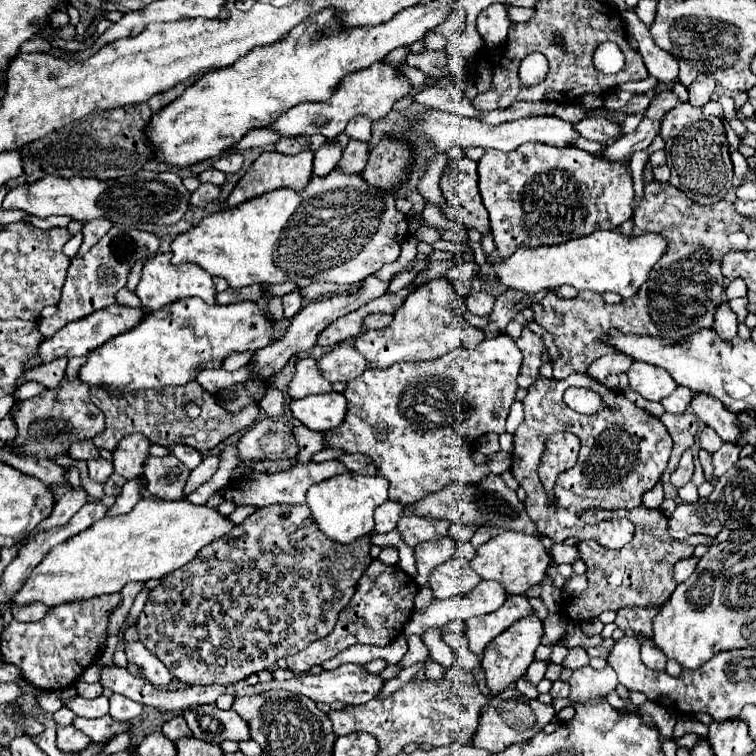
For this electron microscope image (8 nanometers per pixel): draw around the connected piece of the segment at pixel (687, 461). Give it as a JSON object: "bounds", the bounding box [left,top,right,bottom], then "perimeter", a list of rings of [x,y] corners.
{"bounds":[670,450,694,488],"perimeter":[[[686,450],[686,452],[682,454],[682,458],[680,458],[678,468],[672,472],[670,482],[672,482],[676,488],[682,488],[684,484],[688,484],[688,482],[690,482],[692,472],[694,472],[694,456],[692,456],[692,452],[690,452],[690,450]]]}

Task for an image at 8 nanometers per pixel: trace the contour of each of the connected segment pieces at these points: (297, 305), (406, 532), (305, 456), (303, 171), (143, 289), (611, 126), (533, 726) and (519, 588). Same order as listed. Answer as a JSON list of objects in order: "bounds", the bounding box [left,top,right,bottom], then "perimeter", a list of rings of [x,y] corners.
[{"bounds":[280,292,302,318],"perimeter":[[[298,292],[284,294],[284,296],[280,296],[280,300],[282,300],[282,306],[284,306],[284,316],[286,318],[292,318],[302,308],[302,296]]]},{"bounds":[398,516,448,548],"perimeter":[[[404,516],[398,520],[402,540],[412,548],[426,540],[448,536],[448,526],[446,520],[426,520],[420,516]]]},{"bounds":[292,426,326,462],"perimeter":[[[298,426],[292,430],[298,444],[300,444],[300,454],[298,454],[298,460],[300,462],[306,462],[306,460],[312,460],[312,456],[316,452],[320,452],[322,448],[326,448],[326,444],[322,444],[322,432],[314,432],[306,426]]]},{"bounds":[228,152,312,206],"perimeter":[[[262,152],[256,162],[248,168],[248,172],[240,178],[240,182],[236,184],[236,188],[232,190],[232,194],[228,196],[228,206],[238,206],[246,200],[252,200],[256,196],[262,196],[266,192],[278,190],[278,188],[292,188],[296,192],[302,192],[310,178],[312,178],[312,152],[300,152],[296,156],[286,156],[280,152]]]},{"bounds":[136,252,216,308],"perimeter":[[[172,252],[166,254],[156,254],[144,262],[142,268],[142,278],[136,288],[136,296],[142,300],[144,308],[162,308],[164,304],[170,304],[174,300],[186,298],[186,296],[198,296],[206,304],[214,304],[216,296],[216,286],[214,286],[214,276],[210,276],[204,268],[198,268],[198,264],[170,264]]]},{"bounds":[574,116,622,142],"perimeter":[[[588,116],[580,122],[574,124],[576,130],[588,138],[588,140],[598,140],[598,142],[614,142],[622,136],[622,126],[616,122],[610,122],[608,118],[600,116]]]},{"bounds":[472,688,556,754],"perimeter":[[[506,688],[506,692],[500,692],[498,696],[488,700],[488,704],[480,716],[480,726],[472,736],[472,744],[478,748],[486,748],[492,754],[498,754],[504,748],[508,748],[510,744],[526,742],[532,736],[536,736],[554,716],[556,716],[556,710],[552,704],[542,704],[540,700],[526,698],[516,688]]]},{"bounds":[472,532,550,594],"perimeter":[[[502,532],[496,538],[490,538],[476,550],[472,568],[480,574],[482,580],[498,580],[504,584],[508,594],[524,594],[534,584],[540,584],[550,566],[550,556],[542,544],[542,536],[526,536],[522,532]]]}]

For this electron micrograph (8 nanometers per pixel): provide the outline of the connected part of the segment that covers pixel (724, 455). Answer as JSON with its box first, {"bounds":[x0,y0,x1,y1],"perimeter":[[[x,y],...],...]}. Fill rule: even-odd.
{"bounds":[712,444,740,480],"perimeter":[[[724,444],[718,452],[712,454],[712,458],[714,458],[714,480],[718,480],[718,476],[732,468],[734,462],[740,458],[740,448],[736,444]]]}

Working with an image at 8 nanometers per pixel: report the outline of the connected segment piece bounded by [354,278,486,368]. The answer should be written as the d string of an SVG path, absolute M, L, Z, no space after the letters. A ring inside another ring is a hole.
M444 278L430 280L418 286L414 292L410 292L402 308L394 312L390 326L362 332L356 338L354 346L366 356L372 368L386 368L398 362L422 362L430 358L440 358L442 354L458 346L476 348L486 336L480 328L470 326L458 316L456 308L462 308L462 306L464 306L464 300L456 294L454 286L448 280Z

